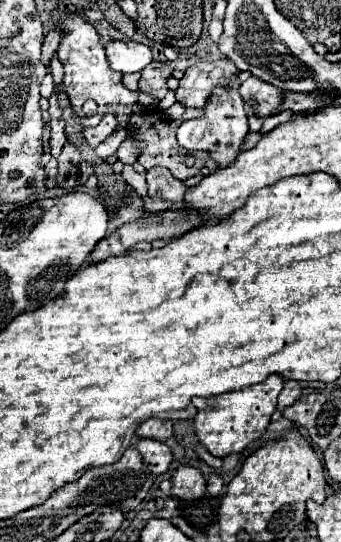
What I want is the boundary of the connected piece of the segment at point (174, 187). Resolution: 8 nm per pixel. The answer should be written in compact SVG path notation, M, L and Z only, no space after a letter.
M154 166L146 172L146 182L148 182L148 196L150 198L164 198L174 204L184 204L184 196L188 192L188 186L174 178L166 168Z

